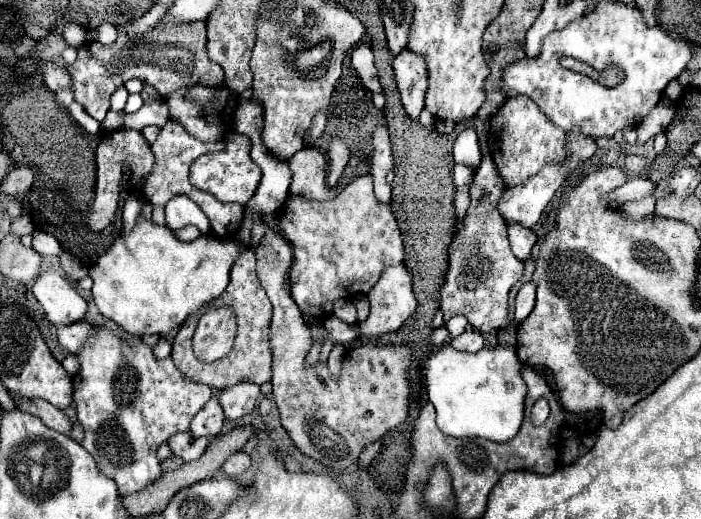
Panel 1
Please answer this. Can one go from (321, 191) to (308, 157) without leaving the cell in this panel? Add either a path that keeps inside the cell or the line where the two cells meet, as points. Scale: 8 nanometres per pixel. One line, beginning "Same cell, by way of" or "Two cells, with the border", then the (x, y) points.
Same cell, by way of (316, 187)

